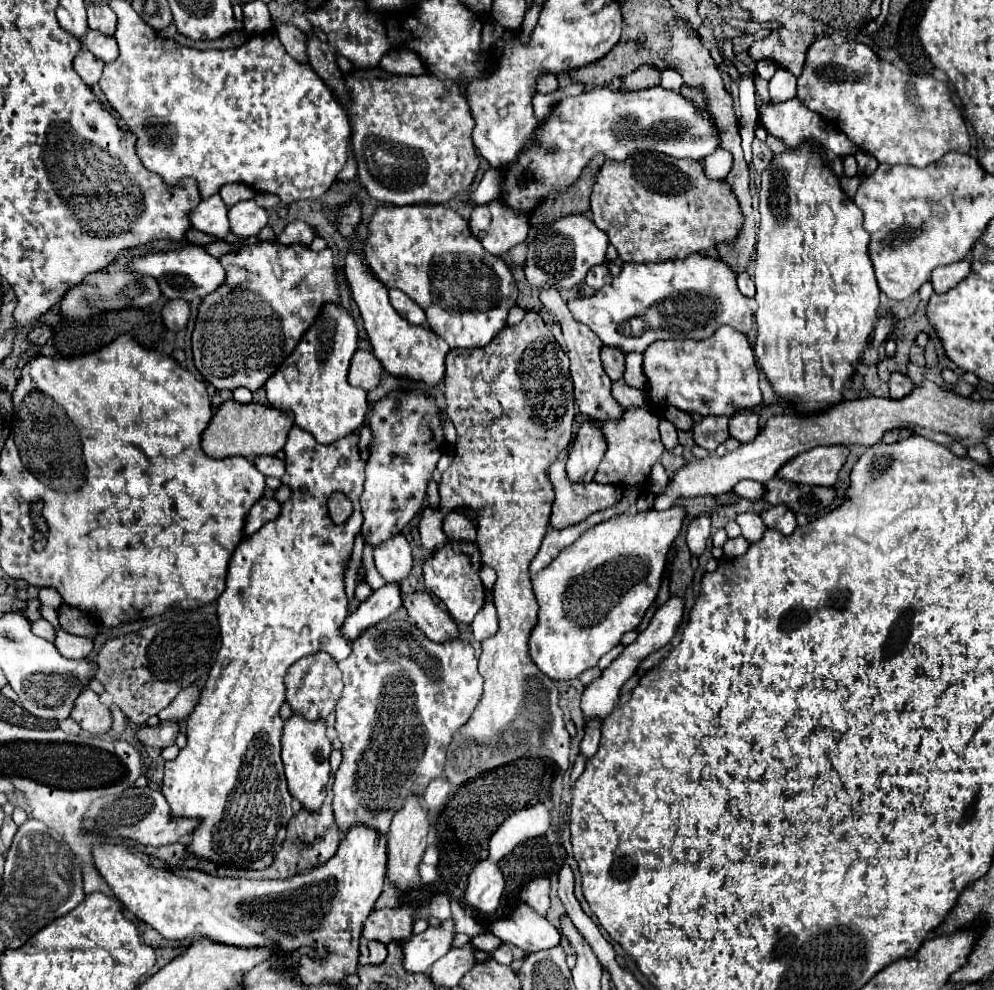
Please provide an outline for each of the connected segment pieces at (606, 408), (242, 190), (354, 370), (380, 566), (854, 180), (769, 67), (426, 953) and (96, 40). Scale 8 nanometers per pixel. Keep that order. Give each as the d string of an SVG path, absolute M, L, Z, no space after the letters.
M542 288L540 302L558 320L564 332L568 358L570 358L570 376L574 382L574 400L576 400L578 412L588 418L598 418L598 420L622 420L624 410L622 406L618 406L618 402L614 402L610 394L610 378L606 376L600 364L600 348L602 348L600 338L594 332L590 332L588 326L582 326L574 322L574 318L570 318L570 310L566 308L566 302L560 298L556 288Z
M226 184L226 186L222 186L222 190L220 190L220 196L222 196L222 200L228 204L228 206L234 206L234 204L238 204L238 202L242 202L242 200L250 200L250 198L254 198L254 190L250 188L250 186L244 186L244 184Z
M356 350L350 364L350 372L348 372L350 386L374 390L380 384L380 376L382 376L382 364L378 362L378 358L370 352Z
M398 534L374 548L376 570L386 582L400 582L410 574L412 552L408 540Z
M842 176L840 178L840 184L842 184L842 190L852 198L854 194L856 194L856 190L858 190L858 184L860 184L860 178L858 176L852 176L852 178L848 178L848 176Z
M764 58L764 60L760 60L760 62L758 62L758 70L756 70L756 72L758 72L758 76L760 76L760 78L770 80L770 78L774 76L776 68L778 68L778 66L776 66L776 62L774 62L774 60Z
M442 920L440 926L430 926L420 934L412 934L404 942L404 968L412 972L428 972L430 966L440 960L454 944L456 920Z
M88 30L86 34L86 48L106 64L118 58L118 44L114 38L106 38L106 34L96 34L96 30Z

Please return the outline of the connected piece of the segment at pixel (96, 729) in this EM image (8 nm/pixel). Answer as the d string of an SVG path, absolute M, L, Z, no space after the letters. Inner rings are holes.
M86 688L82 696L78 696L70 718L76 720L84 732L94 736L108 734L112 728L110 710L100 702L98 694L94 694L90 688Z

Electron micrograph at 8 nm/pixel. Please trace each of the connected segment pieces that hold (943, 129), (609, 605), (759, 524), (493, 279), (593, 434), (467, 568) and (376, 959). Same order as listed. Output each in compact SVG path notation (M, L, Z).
M830 36L818 38L806 52L806 62L798 78L796 96L800 102L804 102L806 108L834 122L860 150L872 154L878 162L884 162L890 166L906 164L906 166L926 168L938 162L948 152L970 150L968 130L966 130L962 112L954 106L952 94L946 82L940 82L929 75L922 78L916 76L908 78L896 66L880 60L870 46L860 42L834 44Z
M672 506L664 512L636 512L620 514L586 530L570 548L564 548L534 580L534 594L538 600L538 624L530 636L530 656L534 664L552 680L572 680L584 670L594 668L598 660L620 644L624 632L636 630L646 610L656 600L660 580L666 568L666 558L674 538L680 532L684 510Z
M754 512L738 514L738 516L736 516L736 522L738 522L738 526L742 528L742 536L744 536L748 542L756 542L758 538L762 538L762 534L764 534L764 530L766 530L764 522L762 522L760 516L754 514Z
M384 204L368 224L364 242L366 264L386 288L398 288L408 294L424 312L428 328L442 336L450 348L480 348L506 326L508 310L516 304L518 288L506 262L484 250L472 236L468 222L446 206L394 206Z
M582 420L566 460L566 474L572 482L590 482L602 456L606 452L606 438L600 424L594 420Z
M448 540L442 548L432 552L422 566L426 590L438 596L446 604L450 616L460 624L470 624L478 614L478 610L484 606L484 586L478 576L480 568L482 560L478 546L474 542L456 542L456 540Z
M368 942L368 950L370 950L370 964L382 964L388 956L386 946L382 942Z

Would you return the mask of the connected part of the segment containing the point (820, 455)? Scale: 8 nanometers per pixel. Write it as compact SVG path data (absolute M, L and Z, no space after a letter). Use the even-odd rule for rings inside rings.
M818 446L792 458L786 466L782 466L778 476L796 484L834 486L848 454L850 446Z

